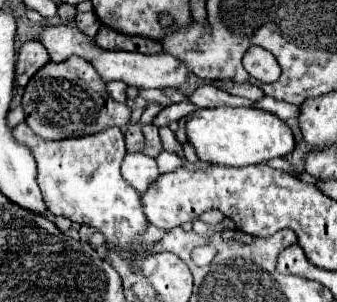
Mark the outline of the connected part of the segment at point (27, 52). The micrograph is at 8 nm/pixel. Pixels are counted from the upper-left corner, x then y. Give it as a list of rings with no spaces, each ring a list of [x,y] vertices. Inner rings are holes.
[[[28,39],[20,51],[18,51],[18,63],[16,63],[16,83],[26,85],[28,79],[46,63],[50,61],[48,51],[38,39]]]

